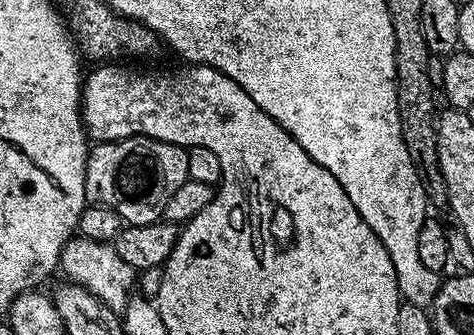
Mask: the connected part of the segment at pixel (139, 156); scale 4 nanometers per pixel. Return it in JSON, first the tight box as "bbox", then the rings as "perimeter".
{"bbox":[85,137,189,225],"perimeter":[[[122,137],[116,141],[98,141],[85,156],[85,199],[91,205],[106,205],[121,216],[125,225],[146,225],[162,220],[167,199],[189,180],[185,149],[175,143],[156,141],[154,137]]]}

